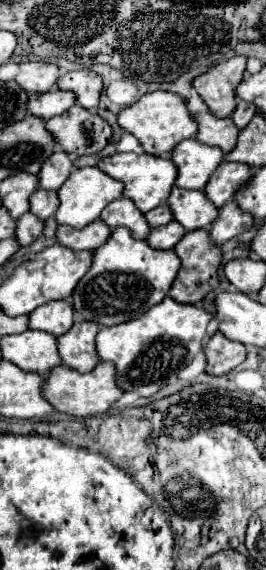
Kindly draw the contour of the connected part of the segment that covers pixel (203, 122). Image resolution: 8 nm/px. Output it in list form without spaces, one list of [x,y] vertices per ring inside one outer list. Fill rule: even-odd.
[[[194,113],[198,121],[198,135],[196,139],[204,145],[220,147],[224,153],[230,153],[236,147],[236,135],[240,135],[240,129],[236,129],[232,117],[216,117],[214,113]]]

